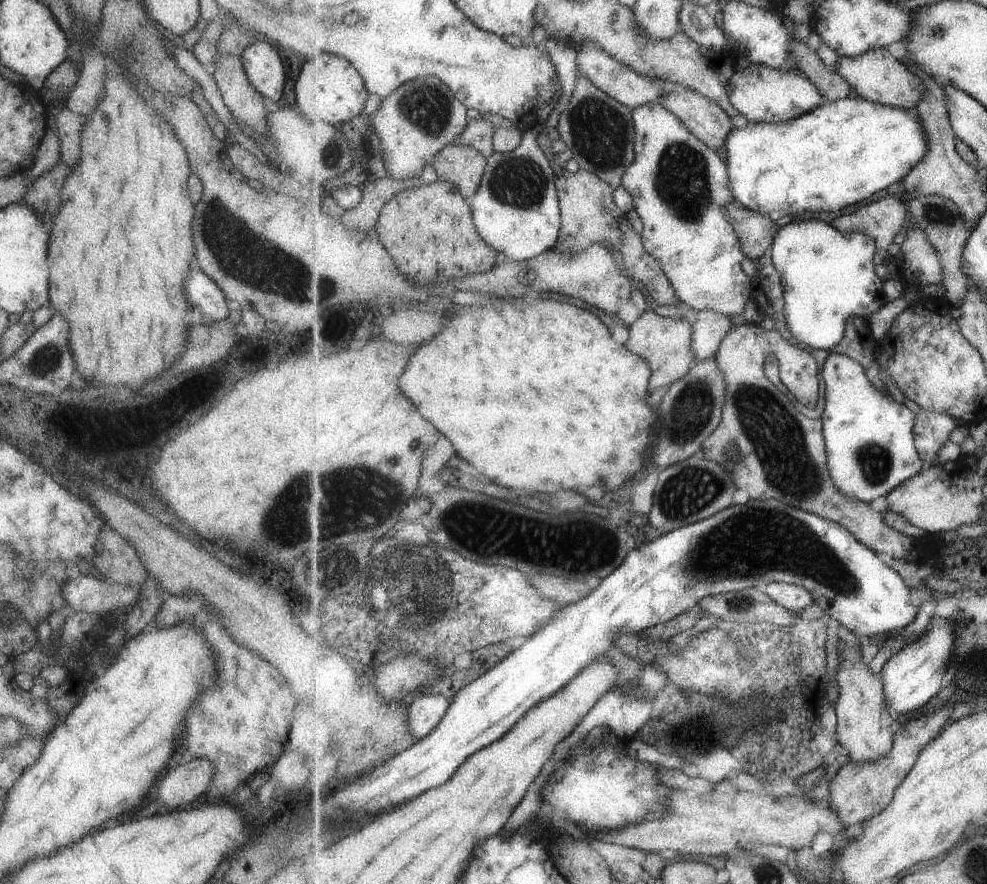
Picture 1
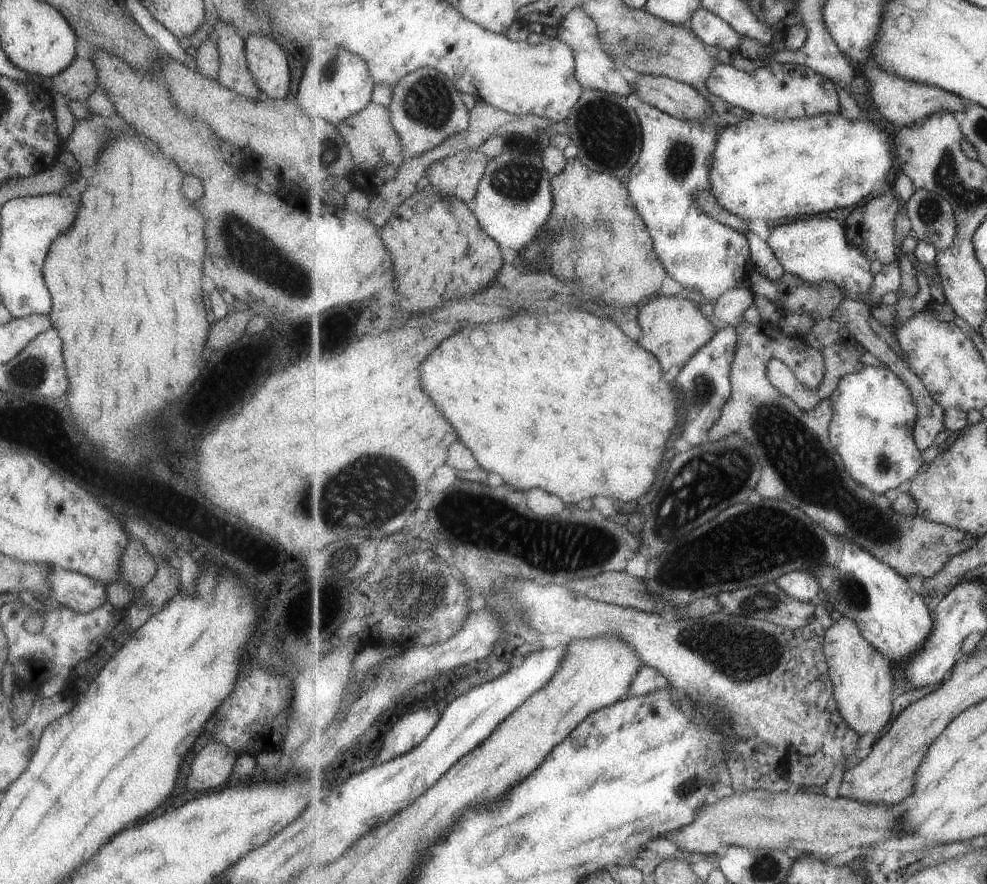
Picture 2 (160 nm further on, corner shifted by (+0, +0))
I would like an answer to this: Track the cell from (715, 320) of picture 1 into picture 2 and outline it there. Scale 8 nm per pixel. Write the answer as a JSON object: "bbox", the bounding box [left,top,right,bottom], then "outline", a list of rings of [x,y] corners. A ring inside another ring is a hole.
{"bbox":[712,287,755,330],"outline":[[[737,287],[728,290],[723,296],[719,297],[714,305],[712,319],[716,323],[718,330],[726,326],[738,326],[743,320],[743,314],[747,308],[753,306],[755,302],[754,292],[747,287]]]}

